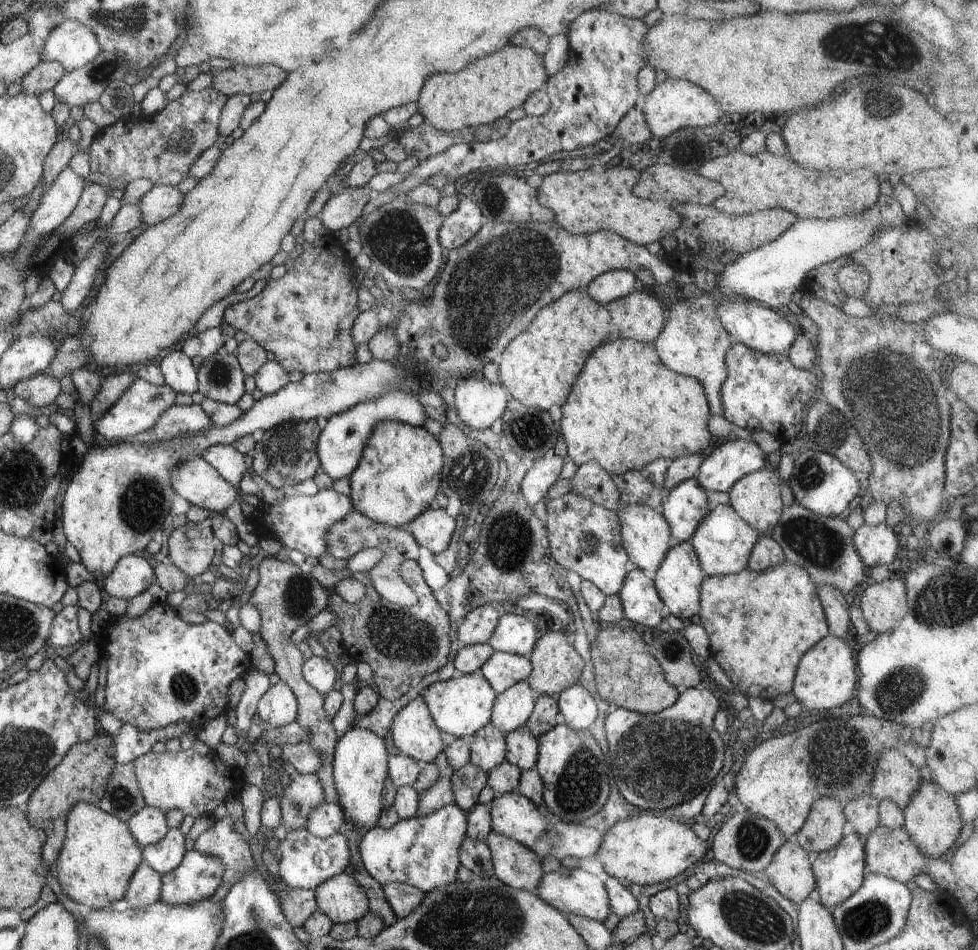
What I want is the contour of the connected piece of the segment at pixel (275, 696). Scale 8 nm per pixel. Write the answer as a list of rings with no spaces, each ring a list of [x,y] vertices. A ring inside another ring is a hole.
[[[279,681],[260,698],[256,713],[273,728],[290,725],[297,720],[298,700],[288,684]]]

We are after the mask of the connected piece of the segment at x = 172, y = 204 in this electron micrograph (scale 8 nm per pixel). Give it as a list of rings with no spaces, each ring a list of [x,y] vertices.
[[[154,185],[139,202],[140,212],[144,214],[142,223],[150,227],[172,217],[182,208],[184,196],[178,186]]]

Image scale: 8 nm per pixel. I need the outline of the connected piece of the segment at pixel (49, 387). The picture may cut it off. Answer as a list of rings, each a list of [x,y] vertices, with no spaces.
[[[39,373],[30,376],[25,380],[20,380],[17,384],[13,385],[16,397],[26,400],[28,404],[34,407],[45,407],[60,394],[60,382],[52,376]]]

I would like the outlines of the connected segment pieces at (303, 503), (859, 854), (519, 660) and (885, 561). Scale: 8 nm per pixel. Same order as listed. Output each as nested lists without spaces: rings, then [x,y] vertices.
[[[319,490],[314,496],[296,496],[283,500],[265,510],[254,513],[254,517],[246,518],[249,524],[252,524],[254,532],[259,539],[274,538],[288,548],[300,551],[307,557],[321,559],[328,554],[326,549],[326,532],[332,523],[342,521],[350,512],[352,512],[353,503],[351,498],[344,494],[339,494],[336,490]]]
[[[850,834],[834,848],[820,852],[812,859],[812,872],[816,878],[815,897],[822,906],[831,910],[838,904],[842,904],[862,886],[864,879],[864,867],[866,867],[866,854],[864,854],[864,842],[858,834]]]
[[[495,651],[481,669],[484,679],[497,695],[518,682],[526,681],[533,670],[528,657],[500,651]]]
[[[864,523],[852,536],[854,548],[866,569],[890,565],[898,556],[898,536],[888,524],[870,526]]]

